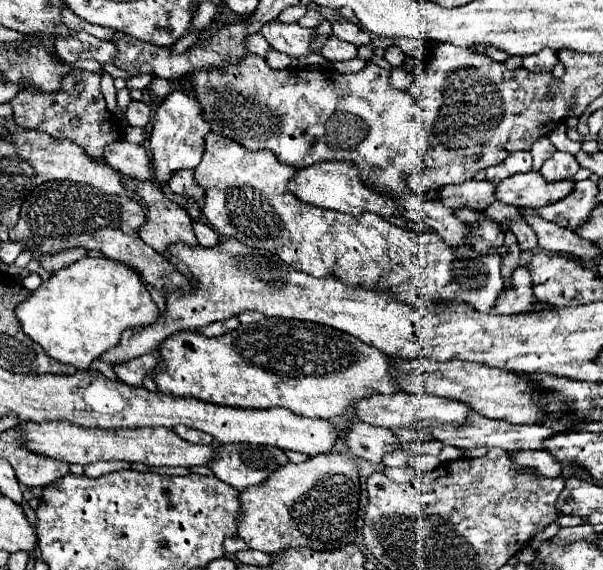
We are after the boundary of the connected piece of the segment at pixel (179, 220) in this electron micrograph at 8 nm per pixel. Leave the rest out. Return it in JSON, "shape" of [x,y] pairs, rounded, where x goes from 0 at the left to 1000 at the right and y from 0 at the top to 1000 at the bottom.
{"shape":[[[211,314],[207,325],[231,335],[231,342],[234,342],[234,349],[237,349],[237,360],[240,360],[240,367],[244,367],[244,388],[240,388],[240,395],[231,402],[231,416],[234,416],[247,433],[254,433],[260,444],[267,444],[267,447],[277,454],[277,447],[280,447],[280,444],[277,444],[280,430],[290,430],[290,426],[307,426],[307,430],[313,430],[313,433],[327,433],[327,430],[330,430],[330,426],[327,426],[327,416],[323,416],[323,409],[320,409],[320,388],[317,388],[317,381],[310,377],[310,370],[307,370],[300,360],[294,360],[290,353],[284,353],[254,318],[234,321],[234,318],[227,318],[227,314]]]}

